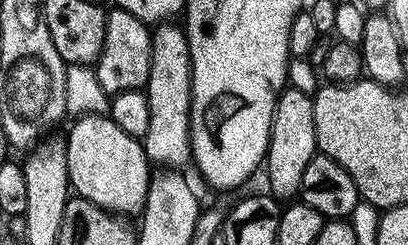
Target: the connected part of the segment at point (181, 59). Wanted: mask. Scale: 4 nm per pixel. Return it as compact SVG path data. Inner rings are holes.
M178 24L153 27L152 68L144 91L148 100L148 132L144 139L146 156L158 168L182 168L190 157L190 101L192 100L192 64L186 31Z

